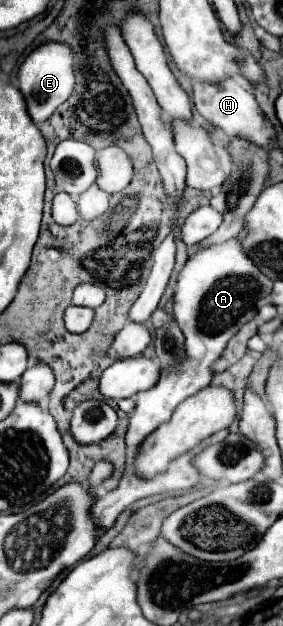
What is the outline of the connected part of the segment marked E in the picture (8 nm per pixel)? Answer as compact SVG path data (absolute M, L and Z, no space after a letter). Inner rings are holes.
M57 42L39 46L25 58L25 62L21 64L21 68L17 72L17 78L19 78L19 90L25 98L31 120L35 124L43 124L55 112L55 108L61 106L73 92L73 84L75 84L73 50L69 46L57 44Z

